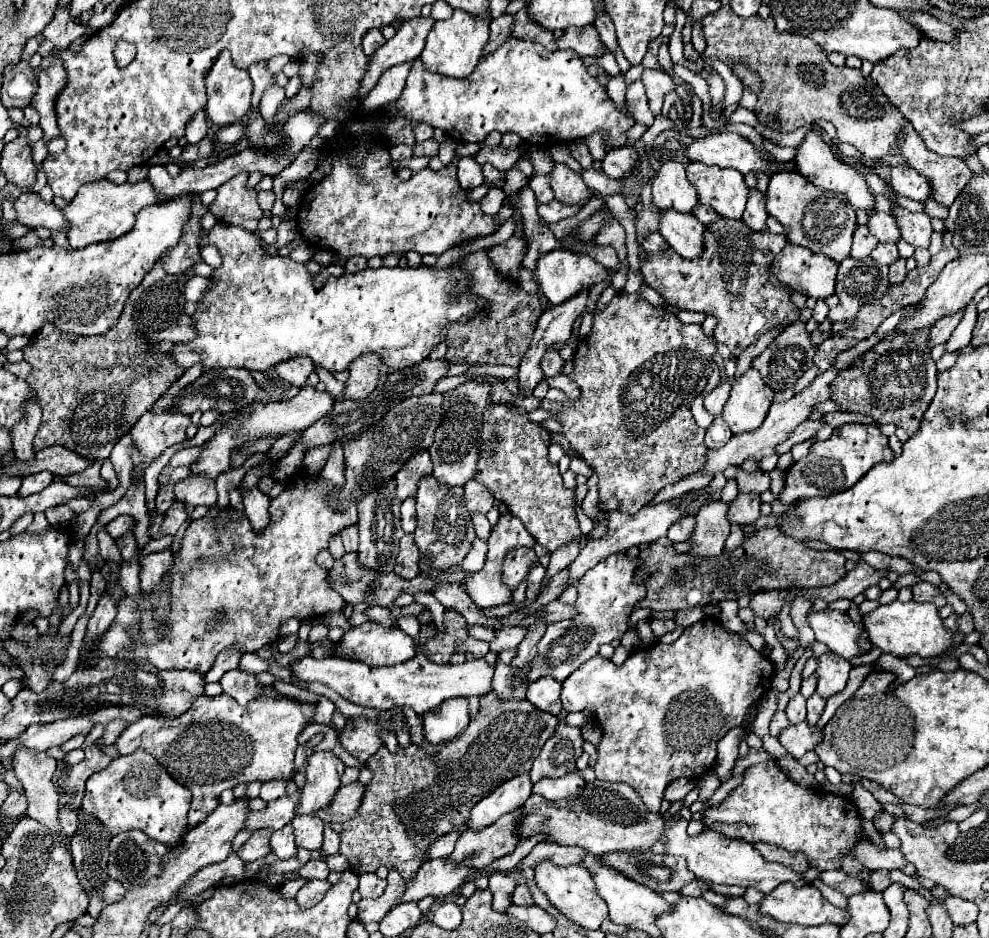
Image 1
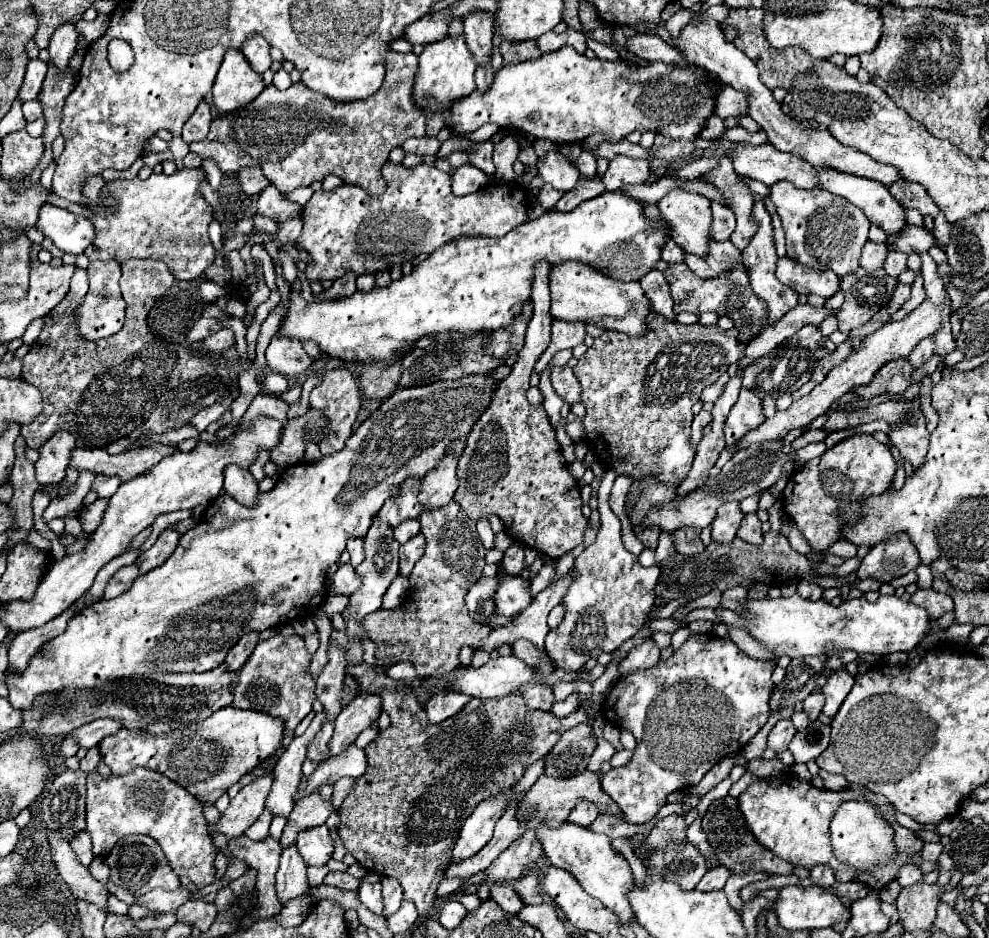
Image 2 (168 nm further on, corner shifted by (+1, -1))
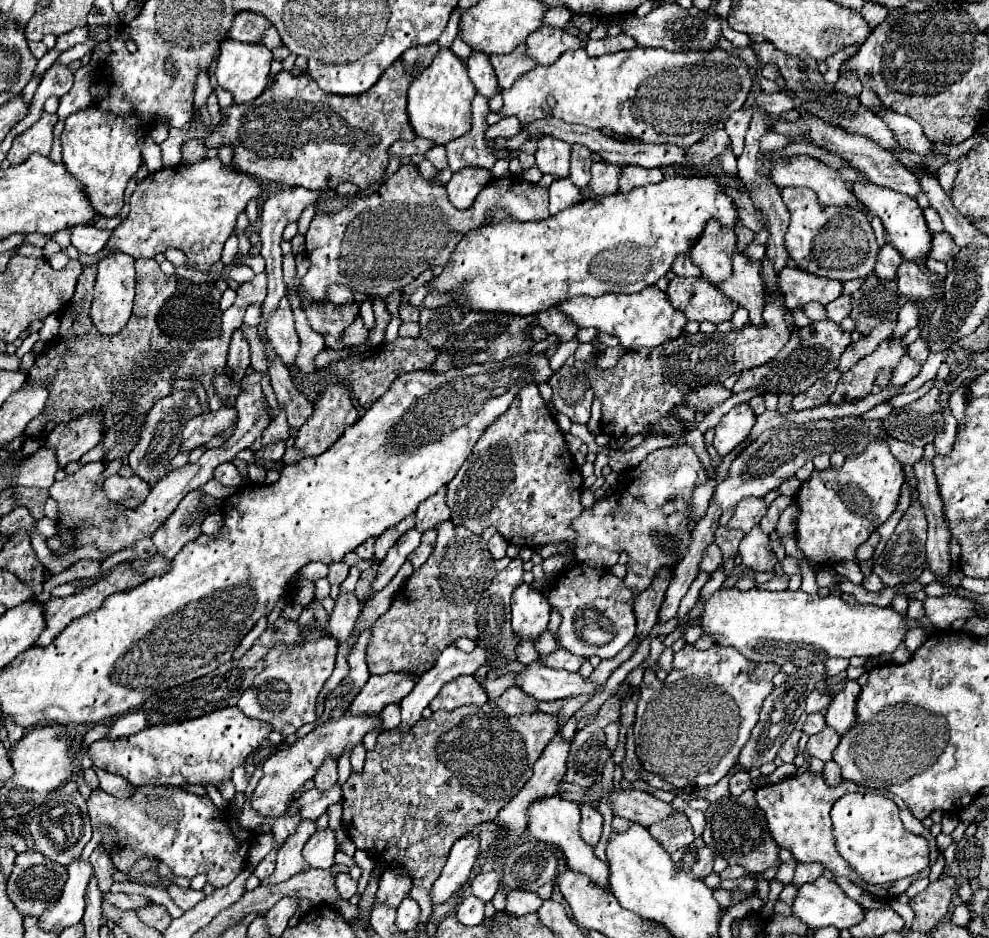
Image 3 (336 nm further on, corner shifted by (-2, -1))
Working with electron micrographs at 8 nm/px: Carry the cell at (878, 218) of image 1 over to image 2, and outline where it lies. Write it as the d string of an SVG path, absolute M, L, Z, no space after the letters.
M907 226L899 236L889 238L887 244L891 250L901 250L905 254L911 254L911 252L927 252L931 246L935 246L935 238L925 228Z

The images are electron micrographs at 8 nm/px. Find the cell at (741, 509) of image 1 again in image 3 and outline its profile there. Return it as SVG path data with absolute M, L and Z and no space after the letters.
M754 526L740 542L740 558L744 566L756 570L756 572L772 572L776 564L776 554L770 548L768 536L760 530L760 526Z

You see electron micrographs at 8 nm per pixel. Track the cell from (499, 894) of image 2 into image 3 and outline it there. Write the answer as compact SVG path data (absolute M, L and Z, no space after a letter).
M510 890L506 894L506 912L514 916L524 916L530 912L538 912L542 906L542 900L526 890Z

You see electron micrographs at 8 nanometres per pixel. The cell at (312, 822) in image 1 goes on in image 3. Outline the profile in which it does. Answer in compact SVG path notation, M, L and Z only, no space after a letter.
M330 828L316 830L312 838L308 838L302 856L312 868L322 868L326 870L328 866L334 864L334 854L336 854L336 838Z

